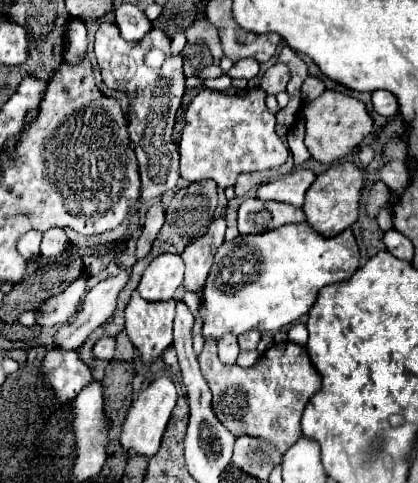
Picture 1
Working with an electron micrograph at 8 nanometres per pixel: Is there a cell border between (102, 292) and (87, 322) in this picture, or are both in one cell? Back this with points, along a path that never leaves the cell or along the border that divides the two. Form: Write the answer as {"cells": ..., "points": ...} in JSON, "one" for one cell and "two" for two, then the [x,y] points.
{"cells":"one","points":[[90,324]]}

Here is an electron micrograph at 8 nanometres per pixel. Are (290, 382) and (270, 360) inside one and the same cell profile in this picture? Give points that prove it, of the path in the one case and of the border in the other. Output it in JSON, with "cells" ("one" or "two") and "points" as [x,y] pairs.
{"cells":"one","points":[[288,382]]}

